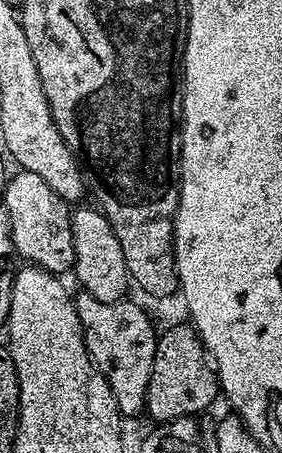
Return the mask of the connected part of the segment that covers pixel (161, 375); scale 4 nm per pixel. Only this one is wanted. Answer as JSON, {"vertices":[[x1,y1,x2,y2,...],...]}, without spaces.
{"vertices":[[191,324,172,325,168,330,161,332,156,339,154,351,154,367,150,371,150,387,146,391,144,408,147,416,153,417,153,422,173,421,179,417,196,417,203,409,208,409,218,401,218,378,206,356,204,344]]}

